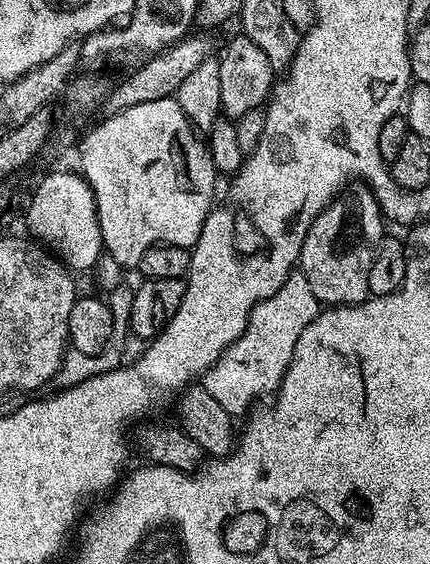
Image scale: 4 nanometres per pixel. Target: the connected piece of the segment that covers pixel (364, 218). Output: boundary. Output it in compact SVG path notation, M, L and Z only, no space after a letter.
M357 188L346 189L334 198L333 203L313 221L303 240L299 270L307 276L311 292L315 292L318 303L325 308L358 306L370 297L371 260L375 260L375 252L387 234L387 222L373 191L353 189Z

